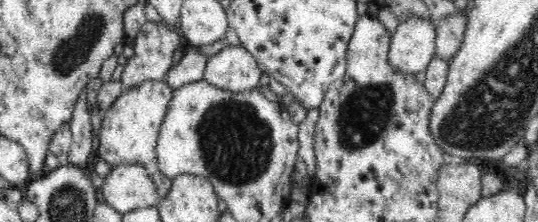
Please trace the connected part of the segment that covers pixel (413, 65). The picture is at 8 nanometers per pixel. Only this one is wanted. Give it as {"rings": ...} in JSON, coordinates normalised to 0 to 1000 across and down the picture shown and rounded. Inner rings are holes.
{"rings":[[[768,72],[747,95],[727,162],[723,288],[749,333],[790,320],[809,257],[807,95],[796,72]]]}

